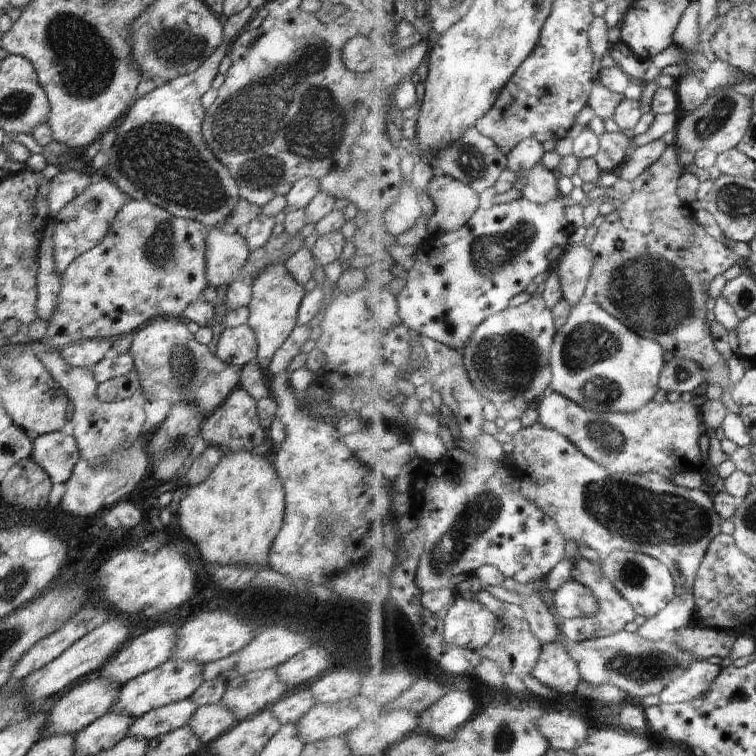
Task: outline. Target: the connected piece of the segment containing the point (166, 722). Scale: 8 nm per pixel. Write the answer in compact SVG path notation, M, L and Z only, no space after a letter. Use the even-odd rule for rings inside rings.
M192 698L152 710L134 719L134 724L128 730L128 736L146 738L150 742L154 738L165 736L168 732L185 728L196 710L198 706Z

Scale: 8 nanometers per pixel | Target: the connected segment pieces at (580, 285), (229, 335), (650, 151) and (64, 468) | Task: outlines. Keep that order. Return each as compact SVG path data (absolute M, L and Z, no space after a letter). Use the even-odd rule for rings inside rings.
M574 246L558 264L558 274L564 284L564 296L572 306L582 302L588 288L588 280L592 276L592 268L594 254L586 246Z
M250 326L226 328L216 344L215 356L220 361L244 367L257 359L257 338Z
M656 140L652 144L636 147L630 156L630 160L622 167L620 177L629 181L636 180L644 174L648 168L658 162L670 145L664 140Z
M57 431L40 435L33 442L31 460L36 462L43 472L48 474L51 483L66 483L73 474L76 464L82 460L74 438L66 431Z

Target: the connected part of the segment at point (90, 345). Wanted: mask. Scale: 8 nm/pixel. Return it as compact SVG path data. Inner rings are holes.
M110 339L82 340L78 343L64 346L58 352L69 366L93 368L105 359L105 353L111 348L112 342L113 340Z

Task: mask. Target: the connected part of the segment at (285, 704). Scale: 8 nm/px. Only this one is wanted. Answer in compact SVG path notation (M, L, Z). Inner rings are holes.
M309 689L296 690L294 694L278 700L268 709L272 712L272 716L284 725L288 722L298 723L298 720L316 704L314 694Z

